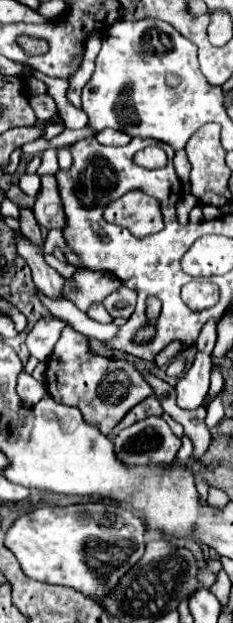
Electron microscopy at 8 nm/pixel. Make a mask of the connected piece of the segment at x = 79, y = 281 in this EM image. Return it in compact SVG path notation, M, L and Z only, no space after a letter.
M77 270L73 282L65 282L65 296L79 310L87 310L93 302L105 300L113 290L119 288L117 276L109 272L93 272L93 270Z

